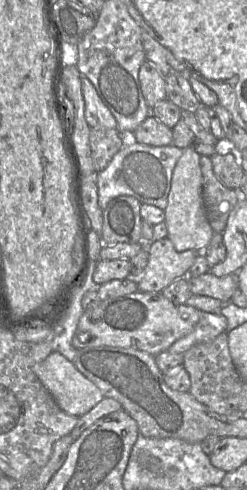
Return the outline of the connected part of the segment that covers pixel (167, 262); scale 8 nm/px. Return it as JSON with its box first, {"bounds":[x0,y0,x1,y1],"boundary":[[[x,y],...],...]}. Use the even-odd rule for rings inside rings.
{"bounds":[138,237,197,292],"boundary":[[[166,237],[147,244],[149,261],[138,279],[141,292],[162,292],[174,280],[188,275],[197,255],[194,250],[178,252]]]}

